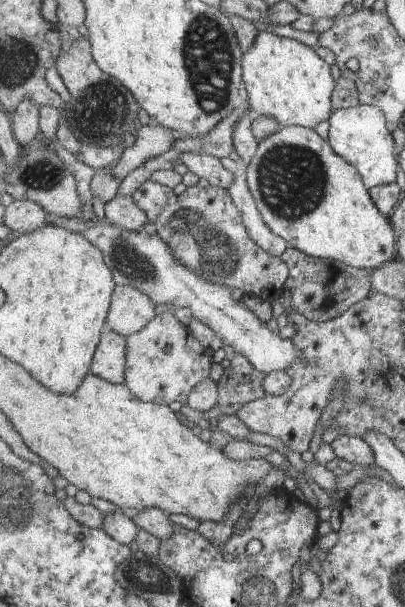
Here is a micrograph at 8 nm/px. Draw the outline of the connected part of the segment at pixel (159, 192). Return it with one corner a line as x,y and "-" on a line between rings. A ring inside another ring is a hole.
148,180
133,195
133,201
148,215
148,221
156,224
156,232
166,240
173,250
173,255
181,265
195,271
213,283
230,284
231,289
239,289
245,296
259,297
262,301
273,303
285,291
285,281
290,277
290,269
282,257
269,255
256,241
251,239
245,227
243,213
225,189
217,189
199,184
188,187
185,192
177,195
173,189

